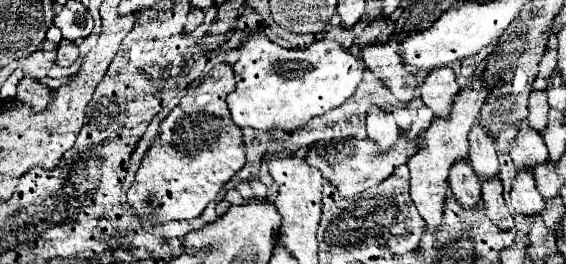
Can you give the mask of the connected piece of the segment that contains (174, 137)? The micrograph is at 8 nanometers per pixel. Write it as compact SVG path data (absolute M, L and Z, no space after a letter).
M230 64L214 66L204 80L188 90L188 94L180 100L180 104L162 120L160 138L154 140L148 150L132 188L128 190L128 202L136 208L140 218L148 218L154 224L166 224L170 220L192 220L202 214L202 210L212 202L218 190L228 182L238 170L244 166L244 140L242 128L238 128L226 106L226 96L236 88L234 70Z

